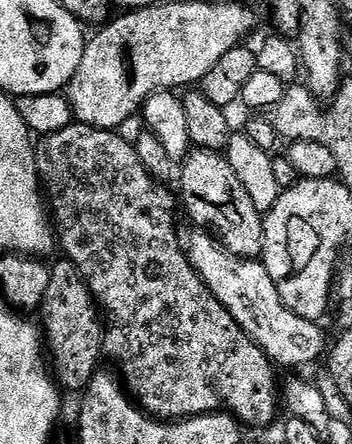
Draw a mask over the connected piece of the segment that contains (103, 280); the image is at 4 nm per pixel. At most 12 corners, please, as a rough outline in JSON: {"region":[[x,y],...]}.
{"region":[[116,131],[36,147],[104,355],[161,421],[266,426],[275,364]]}

